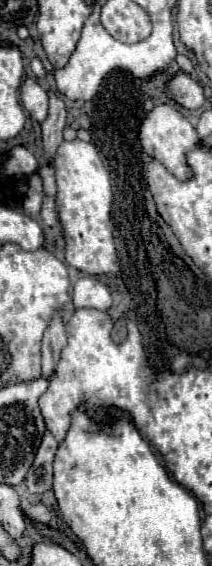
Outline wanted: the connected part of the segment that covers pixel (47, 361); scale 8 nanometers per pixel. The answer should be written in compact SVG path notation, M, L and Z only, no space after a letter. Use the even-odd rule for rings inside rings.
M56 312L42 340L42 376L46 380L54 376L54 370L64 346L66 346L66 330L62 324L62 312Z

